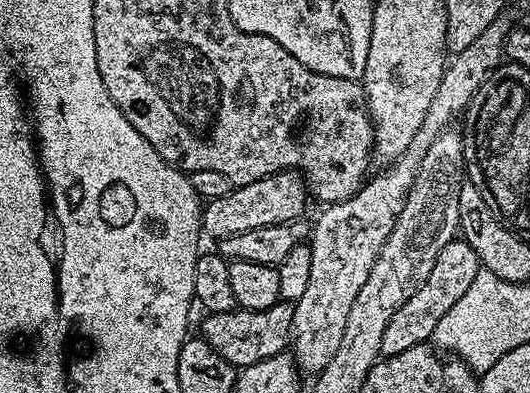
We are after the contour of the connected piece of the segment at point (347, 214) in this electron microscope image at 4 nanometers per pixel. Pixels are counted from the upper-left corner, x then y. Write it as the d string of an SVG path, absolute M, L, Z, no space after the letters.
M504 17L497 18L487 32L483 32L483 36L478 36L473 43L467 44L467 48L456 51L448 59L443 80L439 80L439 88L427 107L427 117L405 151L398 154L395 161L388 163L382 174L370 177L347 200L326 205L317 223L312 223L311 237L307 242L311 252L311 276L308 277L307 290L293 306L291 335L291 353L306 375L316 376L323 368L327 368L327 364L331 364L331 356L335 356L339 343L343 341L351 304L355 304L359 288L363 288L367 276L371 276L371 268L375 268L375 260L383 244L387 244L391 228L395 228L395 220L419 172L419 164L423 162L423 156L427 156L427 148L431 148L431 144L444 130L454 125L456 117L458 119L464 115L475 92L479 92L492 70L502 65L505 37L511 29L510 23L505 21Z

